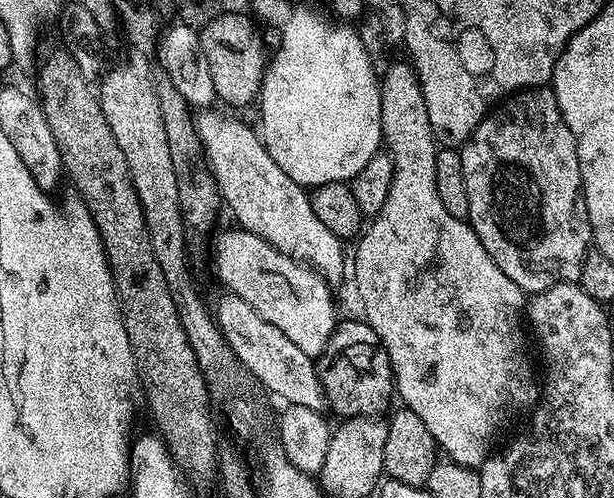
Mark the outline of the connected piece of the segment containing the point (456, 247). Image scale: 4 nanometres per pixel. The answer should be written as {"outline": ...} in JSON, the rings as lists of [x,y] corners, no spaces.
{"outline":[[[406,61],[393,62],[386,68],[385,74],[380,75],[381,84],[381,137],[384,149],[393,161],[393,179],[391,180],[391,192],[387,192],[387,201],[379,213],[372,215],[373,222],[364,227],[363,233],[356,239],[357,255],[351,258],[351,278],[357,281],[357,294],[361,297],[361,306],[365,309],[364,321],[377,333],[378,339],[383,343],[383,349],[387,352],[389,363],[393,369],[395,379],[395,394],[398,399],[402,398],[404,405],[423,424],[427,424],[427,432],[435,436],[438,447],[445,450],[450,459],[458,462],[460,466],[479,468],[484,464],[491,453],[493,438],[499,430],[519,411],[527,406],[532,407],[539,398],[539,384],[535,382],[533,370],[525,356],[525,326],[523,323],[523,311],[527,306],[527,295],[521,290],[511,278],[502,272],[499,264],[491,260],[487,248],[479,240],[464,218],[456,218],[443,208],[443,200],[439,200],[439,188],[435,188],[435,160],[439,149],[438,139],[431,128],[431,120],[427,120],[427,104],[423,100],[421,83],[417,81],[416,71]]]}

